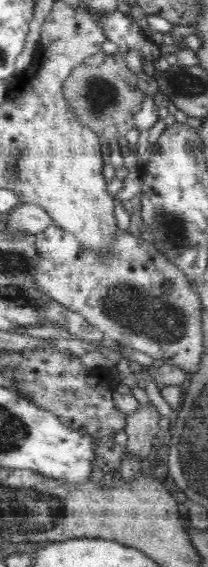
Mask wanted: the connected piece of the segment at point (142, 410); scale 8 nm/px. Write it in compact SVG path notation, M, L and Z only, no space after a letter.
M150 402L139 405L134 413L127 416L126 434L128 435L126 455L136 457L142 461L150 455L154 445L152 440L159 432L158 422L161 415Z

